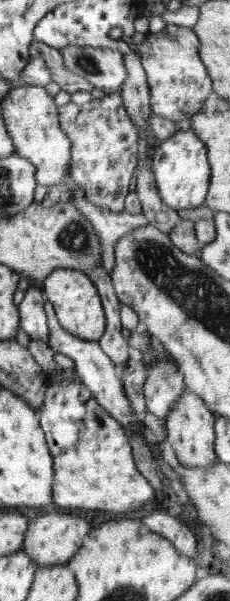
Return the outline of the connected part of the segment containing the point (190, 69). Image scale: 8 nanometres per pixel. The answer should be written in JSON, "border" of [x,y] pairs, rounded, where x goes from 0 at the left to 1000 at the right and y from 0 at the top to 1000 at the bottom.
{"border":[[[761,38],[717,42],[713,48],[683,55],[643,53],[635,65],[596,75],[596,87],[635,120],[665,188],[778,203],[874,185],[926,150],[865,85],[870,70],[848,52]]]}

